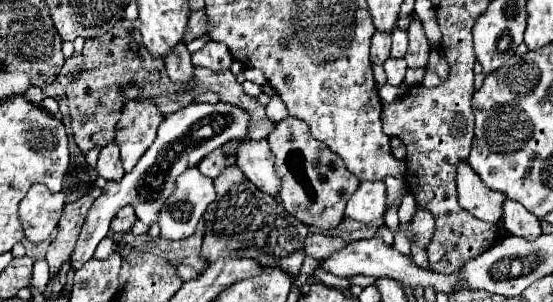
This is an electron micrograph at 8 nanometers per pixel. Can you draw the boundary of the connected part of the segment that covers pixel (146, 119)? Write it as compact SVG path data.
M149 99L125 103L115 129L115 143L121 149L121 163L125 171L133 169L145 149L155 141L163 119L165 117L159 113L157 105Z

